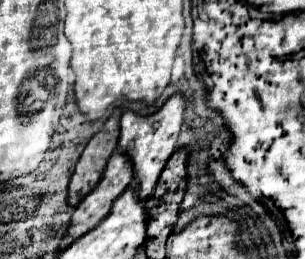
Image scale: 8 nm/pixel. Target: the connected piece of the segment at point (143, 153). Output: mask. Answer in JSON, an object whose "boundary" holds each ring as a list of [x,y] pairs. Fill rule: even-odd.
{"boundary":[[[174,92],[156,112],[152,112],[148,116],[140,116],[132,110],[126,110],[122,114],[118,150],[124,152],[134,164],[134,180],[138,182],[140,198],[148,198],[152,194],[162,168],[166,166],[168,158],[176,150],[176,142],[178,142],[180,128],[184,122],[184,110],[186,110],[186,96],[182,92]]]}

